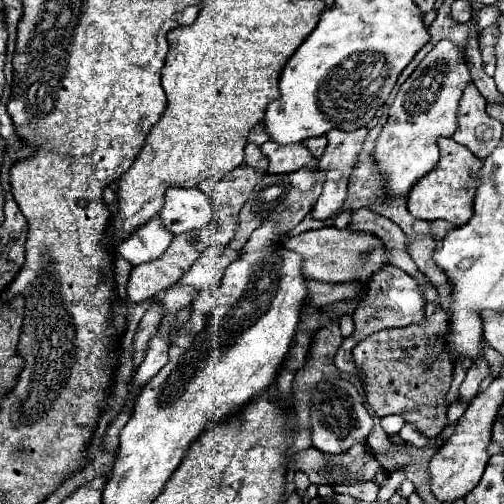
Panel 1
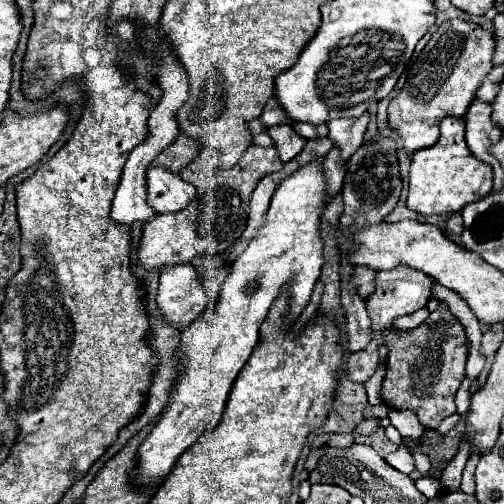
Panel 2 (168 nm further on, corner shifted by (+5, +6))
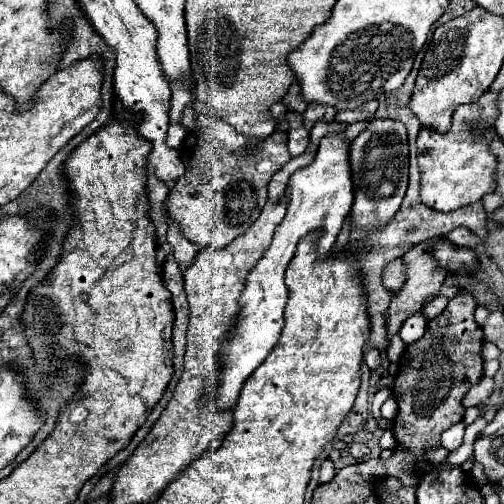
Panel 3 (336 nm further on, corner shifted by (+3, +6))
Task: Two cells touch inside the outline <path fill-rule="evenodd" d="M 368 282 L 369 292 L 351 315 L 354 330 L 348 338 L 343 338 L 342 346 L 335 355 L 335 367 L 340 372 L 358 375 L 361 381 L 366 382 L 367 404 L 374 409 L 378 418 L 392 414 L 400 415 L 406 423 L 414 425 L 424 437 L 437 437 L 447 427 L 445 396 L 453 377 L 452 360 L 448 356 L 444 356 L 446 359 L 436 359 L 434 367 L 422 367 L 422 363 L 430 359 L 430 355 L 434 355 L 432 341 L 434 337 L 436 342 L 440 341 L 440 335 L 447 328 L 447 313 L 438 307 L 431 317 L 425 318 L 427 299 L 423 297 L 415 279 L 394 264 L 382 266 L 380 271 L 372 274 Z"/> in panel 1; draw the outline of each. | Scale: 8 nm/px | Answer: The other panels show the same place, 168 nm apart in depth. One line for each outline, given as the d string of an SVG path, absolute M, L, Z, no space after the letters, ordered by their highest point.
M387 264L382 266L380 271L373 273L368 282L369 292L366 294L366 298L363 299L358 308L355 309L354 314L351 315L354 330L348 338L343 338L342 346L338 349L334 359L335 367L340 372L352 375L358 375L352 359L352 351L363 339L378 334L382 330L408 327L425 319L424 310L427 299L423 297L415 279L403 269L395 267L394 264Z
M438 307L431 317L425 318L423 321L408 327L382 330L378 334L363 339L354 347L352 359L361 381L366 382L367 404L374 409L378 418L392 414L400 415L406 423L414 425L421 435L428 438L437 437L444 432L444 428L447 427L445 396L453 377L452 360L448 356L444 356L446 359L436 359L434 367L422 367L422 363L426 359L430 359L430 355L434 355L432 341L434 341L434 337L436 337L436 342L440 341L440 335L447 328L447 320L446 311Z

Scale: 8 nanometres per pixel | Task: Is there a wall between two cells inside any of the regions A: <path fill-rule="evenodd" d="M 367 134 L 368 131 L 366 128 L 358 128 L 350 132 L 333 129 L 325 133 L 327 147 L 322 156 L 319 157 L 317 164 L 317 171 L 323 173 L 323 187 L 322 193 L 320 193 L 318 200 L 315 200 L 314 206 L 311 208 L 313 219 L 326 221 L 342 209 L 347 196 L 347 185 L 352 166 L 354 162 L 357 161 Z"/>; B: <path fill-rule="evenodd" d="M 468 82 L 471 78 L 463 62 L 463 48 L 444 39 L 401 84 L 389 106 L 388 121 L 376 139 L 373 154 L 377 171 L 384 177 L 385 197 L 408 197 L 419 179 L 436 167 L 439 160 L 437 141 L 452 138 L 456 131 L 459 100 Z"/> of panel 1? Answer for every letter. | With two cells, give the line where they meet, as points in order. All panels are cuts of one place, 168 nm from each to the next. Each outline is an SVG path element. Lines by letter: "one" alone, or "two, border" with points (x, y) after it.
A: one
B: one

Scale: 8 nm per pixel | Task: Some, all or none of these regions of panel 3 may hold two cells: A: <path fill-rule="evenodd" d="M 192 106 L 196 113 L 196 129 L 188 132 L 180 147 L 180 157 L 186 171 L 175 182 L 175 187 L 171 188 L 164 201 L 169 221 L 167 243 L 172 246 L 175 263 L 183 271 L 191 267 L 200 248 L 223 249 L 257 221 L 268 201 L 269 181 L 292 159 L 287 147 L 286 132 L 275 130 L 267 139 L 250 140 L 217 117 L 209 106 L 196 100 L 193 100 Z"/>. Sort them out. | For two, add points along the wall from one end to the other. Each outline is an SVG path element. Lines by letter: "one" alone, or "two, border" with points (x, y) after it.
A: two, border (169, 222), (187, 239), (200, 247)

